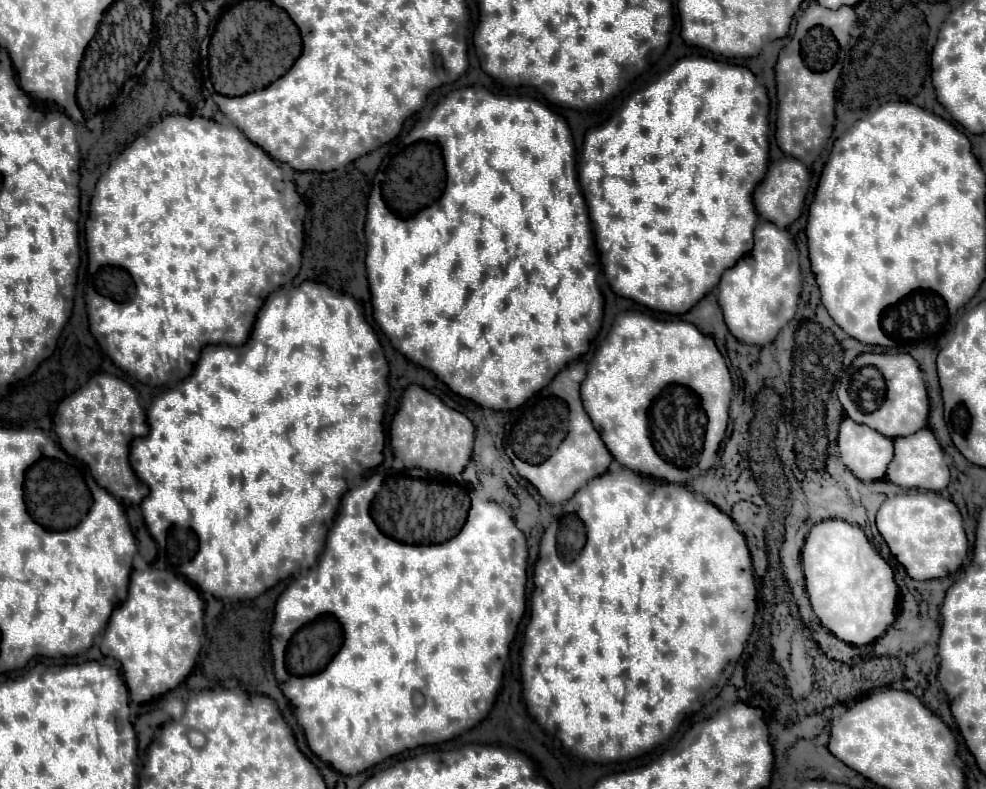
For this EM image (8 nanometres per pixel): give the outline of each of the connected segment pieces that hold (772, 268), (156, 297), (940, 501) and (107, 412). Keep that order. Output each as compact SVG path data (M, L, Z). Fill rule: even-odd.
M760 221L754 231L754 249L744 255L734 267L726 269L720 279L720 307L724 321L738 341L748 345L772 343L778 331L792 321L794 305L798 307L802 291L802 275L798 249L786 229L770 221Z
M168 115L158 125L140 135L112 162L96 183L90 217L86 221L86 241L88 241L88 271L92 275L94 289L98 297L88 299L88 319L94 337L104 345L110 359L134 375L140 381L160 381L160 383L180 383L184 381L204 345L244 345L248 341L256 313L264 305L264 275L266 275L266 297L286 279L292 279L300 269L300 253L304 245L304 207L302 197L296 193L292 181L284 181L284 173L278 163L264 153L256 143L248 141L240 129L234 125L222 125L206 117L196 115Z
M910 489L888 497L876 515L876 527L912 579L924 581L946 577L958 571L968 555L968 539L960 509L954 501L944 499L936 491Z
M104 373L92 377L86 385L59 403L53 422L56 423L60 447L68 455L84 461L104 489L108 489L114 497L122 497L124 503L142 503L148 495L148 487L130 467L130 443L134 437L148 433L148 423L146 413L138 403L138 393L130 383Z

